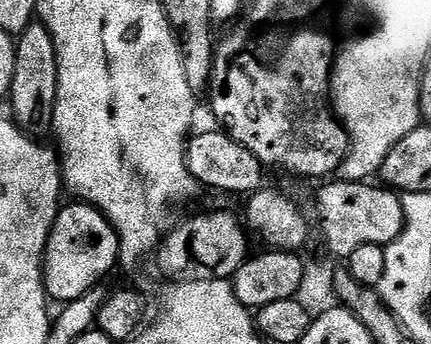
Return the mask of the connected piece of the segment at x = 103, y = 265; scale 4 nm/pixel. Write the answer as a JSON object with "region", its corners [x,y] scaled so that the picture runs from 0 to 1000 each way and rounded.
{"region":[[[151,593],[132,616],[111,677],[111,715],[102,724],[102,849],[132,881],[169,875],[181,858],[225,837],[239,820],[232,814],[260,779],[271,779],[278,733],[278,703],[246,634],[216,596],[167,593],[176,596]]]}

